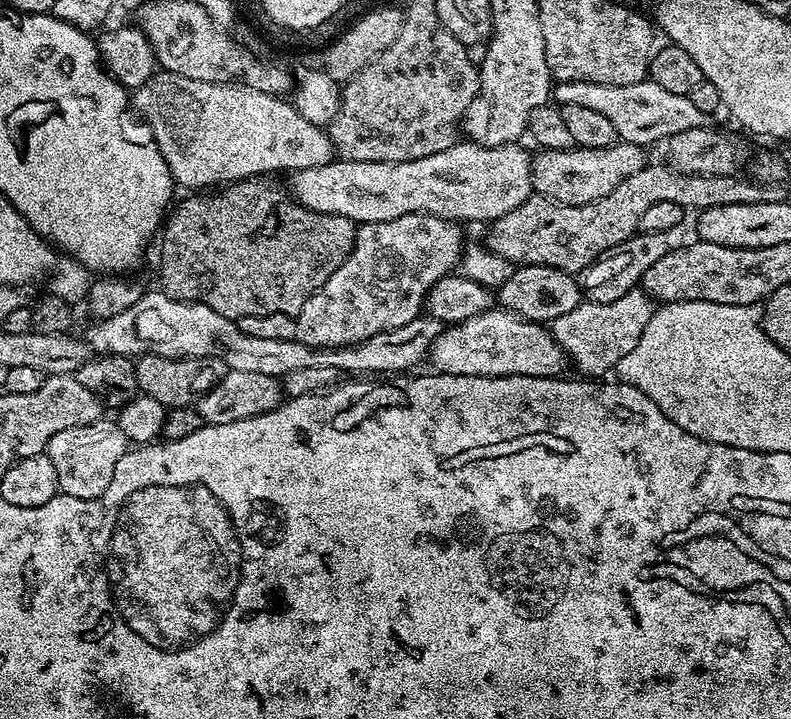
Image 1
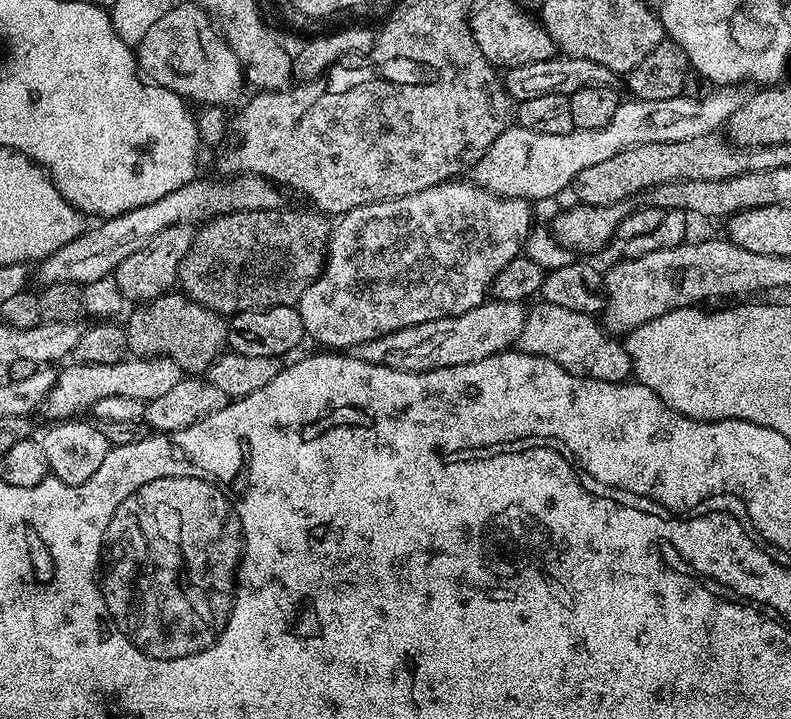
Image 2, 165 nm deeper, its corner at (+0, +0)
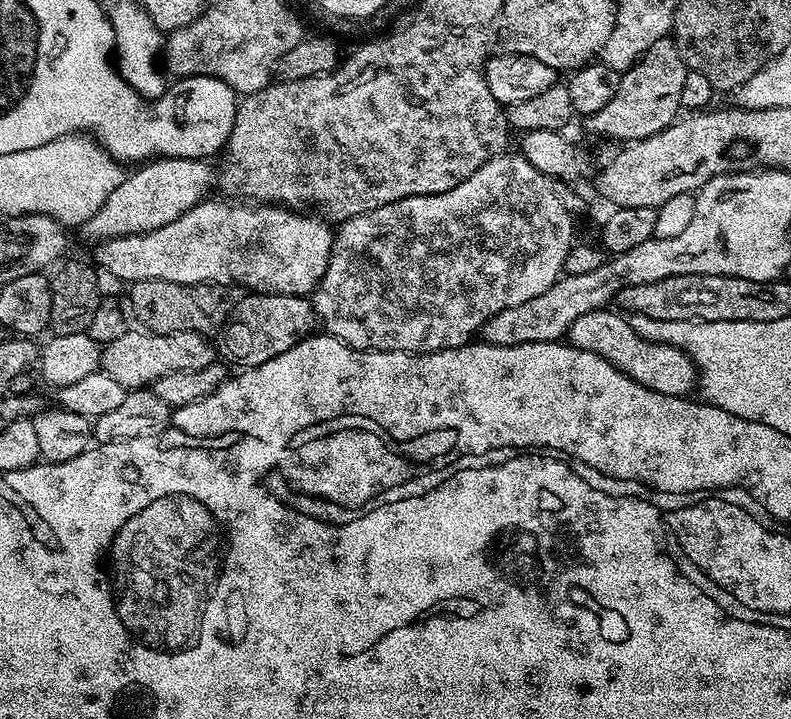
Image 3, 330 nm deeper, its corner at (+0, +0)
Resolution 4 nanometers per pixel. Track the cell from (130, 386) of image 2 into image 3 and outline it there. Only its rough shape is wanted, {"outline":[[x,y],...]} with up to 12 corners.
{"outline":[[133,330],[103,345],[114,382],[148,388],[217,360],[201,332]]}

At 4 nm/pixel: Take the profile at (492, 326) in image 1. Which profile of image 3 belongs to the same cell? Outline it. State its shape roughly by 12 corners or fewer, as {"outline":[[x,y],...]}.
{"outline":[[599,308],[567,343],[658,394],[687,397],[696,363]]}

